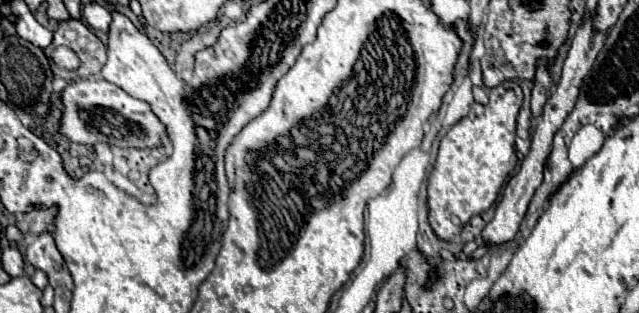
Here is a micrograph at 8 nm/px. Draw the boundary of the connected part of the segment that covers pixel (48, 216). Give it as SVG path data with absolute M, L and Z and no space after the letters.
M34 208L30 212L24 212L18 216L18 228L26 236L38 236L42 232L52 230L56 218L56 208Z

